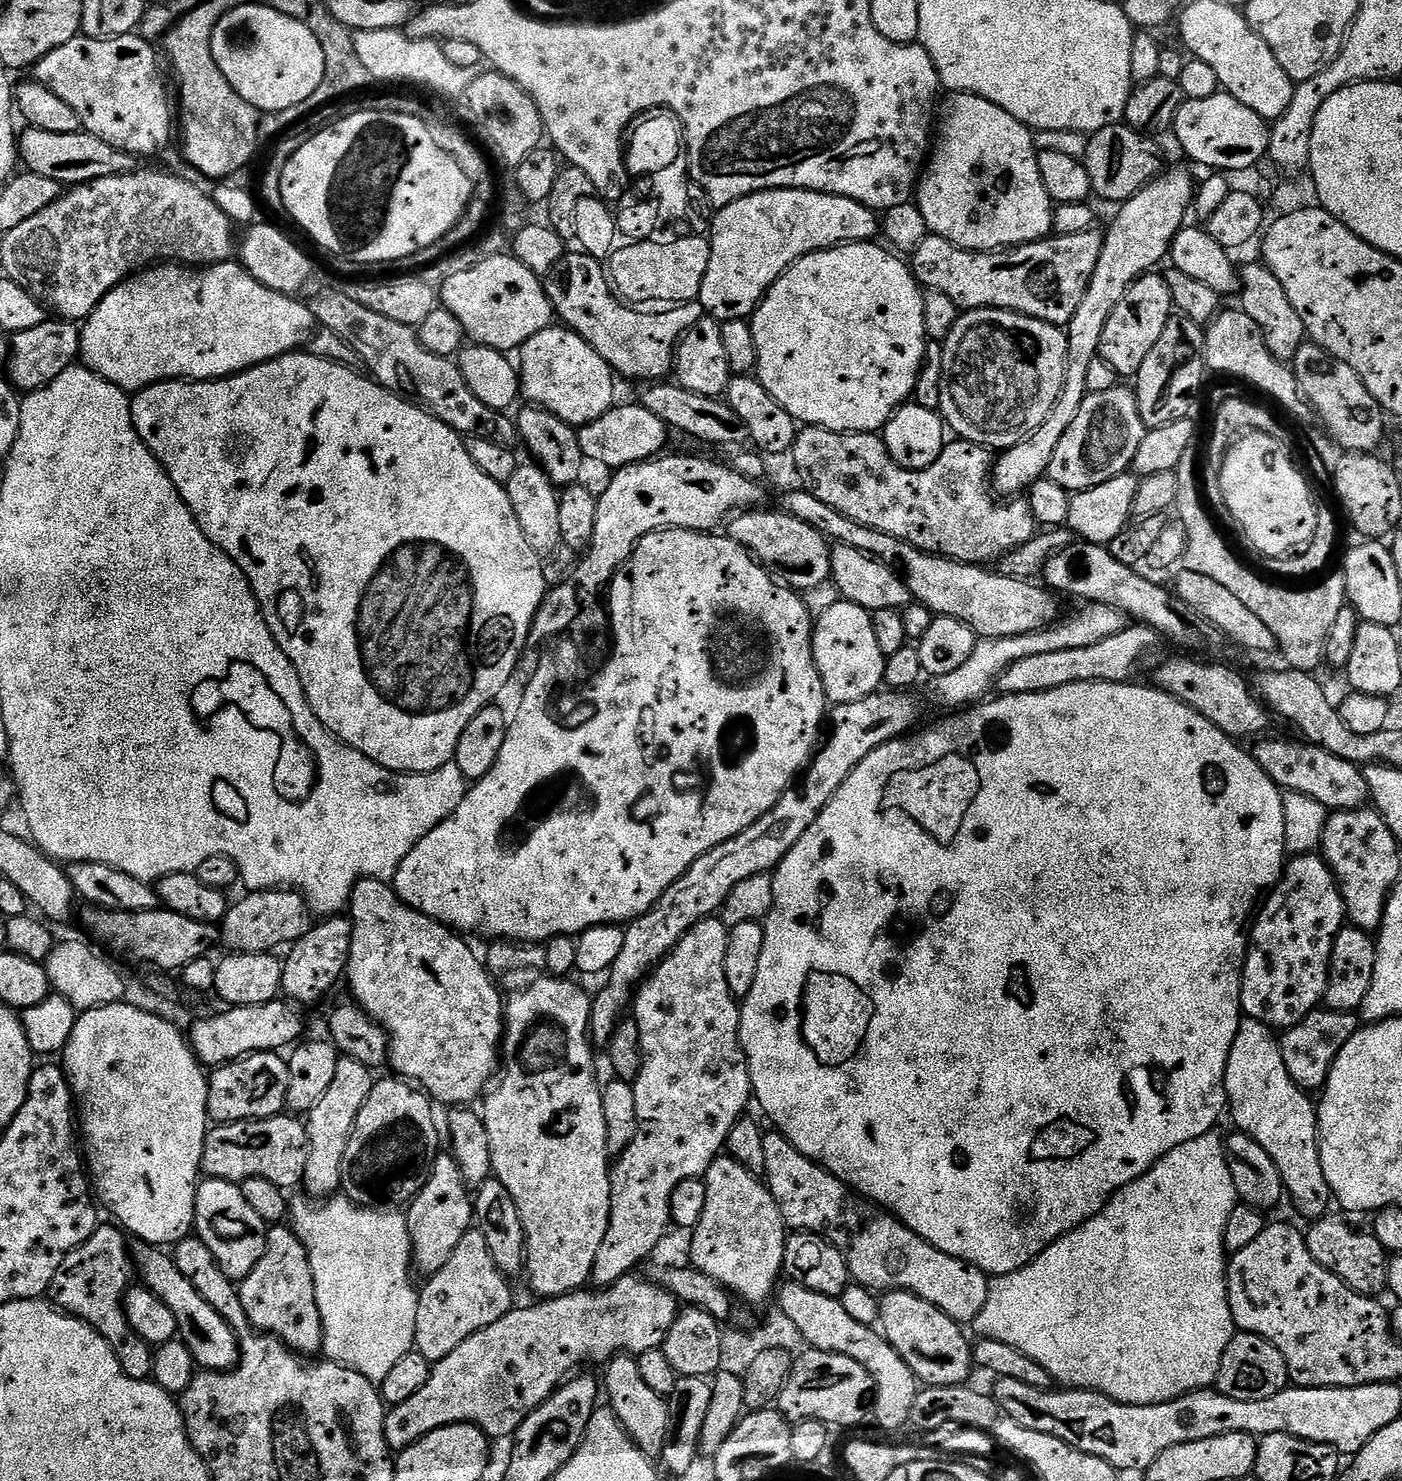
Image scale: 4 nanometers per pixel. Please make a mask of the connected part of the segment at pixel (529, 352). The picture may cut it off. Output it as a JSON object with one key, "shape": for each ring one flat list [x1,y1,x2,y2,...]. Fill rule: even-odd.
{"shape":[[553,326,542,330,538,334,534,334,534,338,527,340,518,349,519,356,520,390,523,399,529,405,544,408,550,414,562,418,562,422,573,426,594,422,598,418,602,418,602,414,606,414,614,407,614,401,617,399,617,397,615,398,615,382,617,383,617,381,614,379,612,368,571,328,567,326]]}

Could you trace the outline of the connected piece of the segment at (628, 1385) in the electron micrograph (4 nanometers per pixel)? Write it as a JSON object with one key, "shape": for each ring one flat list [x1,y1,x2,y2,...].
{"shape":[[635,1355,613,1356,611,1360,607,1361,604,1370,602,1384,606,1389,606,1400,608,1396,609,1402,607,1401,607,1403,610,1405,610,1411,618,1418,618,1422,624,1427,628,1437,636,1443,638,1450,642,1450,650,1457,659,1457,664,1451,666,1434,670,1430,667,1399,654,1394,654,1390,650,1390,650,1386,642,1378,641,1371,638,1370]]}

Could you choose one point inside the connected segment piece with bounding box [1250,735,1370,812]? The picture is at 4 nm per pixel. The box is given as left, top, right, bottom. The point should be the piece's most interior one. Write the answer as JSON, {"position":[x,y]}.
{"position":[1304,768]}

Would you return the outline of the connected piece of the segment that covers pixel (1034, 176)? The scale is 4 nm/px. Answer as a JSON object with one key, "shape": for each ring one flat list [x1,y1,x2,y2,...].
{"shape":[[953,92,943,97,934,128,934,143,921,171,914,202,922,210,931,235,946,238,946,242,971,252,1015,248,1017,244,1032,244,1053,235,1054,202,1046,194,1046,186,1042,186,1033,129,1006,114,1002,106,974,93]]}

